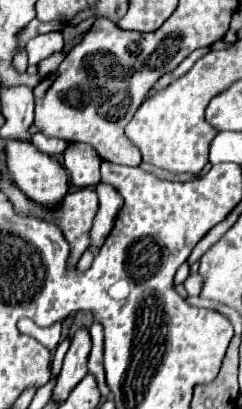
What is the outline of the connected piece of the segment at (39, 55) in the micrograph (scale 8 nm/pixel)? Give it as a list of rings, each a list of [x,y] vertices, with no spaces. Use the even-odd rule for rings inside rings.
[[[50,31],[50,33],[44,33],[44,35],[36,35],[26,45],[30,65],[36,65],[38,61],[42,61],[48,55],[52,55],[56,51],[62,51],[62,49],[64,49],[64,41],[62,41],[60,31]]]

